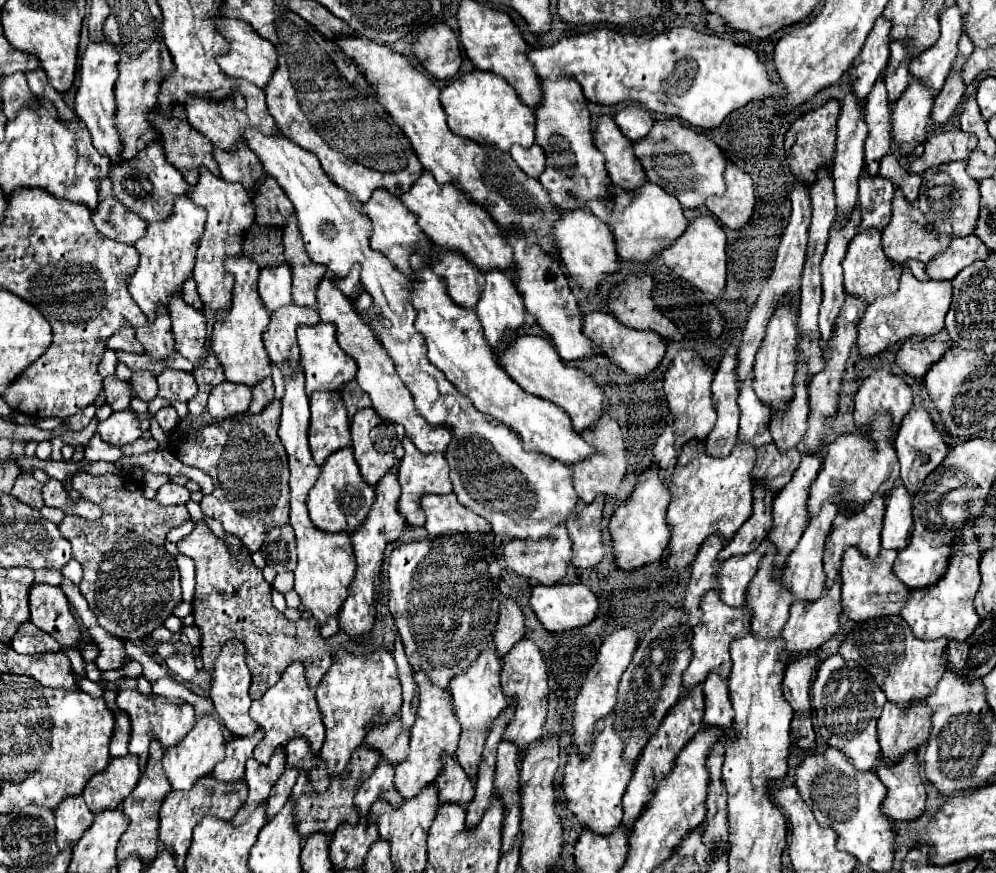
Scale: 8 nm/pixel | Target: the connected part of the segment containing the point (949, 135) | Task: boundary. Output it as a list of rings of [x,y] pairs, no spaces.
[[[961,129],[935,133],[927,139],[923,155],[913,159],[913,163],[909,165],[909,171],[923,173],[925,169],[947,161],[957,161],[957,159],[967,161],[969,153],[975,147],[977,147],[977,137],[973,137],[973,133],[965,133]]]

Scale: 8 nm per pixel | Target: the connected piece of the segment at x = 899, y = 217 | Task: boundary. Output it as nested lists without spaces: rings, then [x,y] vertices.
[[[895,189],[893,217],[891,217],[891,223],[883,229],[883,251],[893,263],[903,265],[907,259],[919,259],[919,261],[927,263],[931,257],[943,253],[945,247],[949,245],[949,241],[951,241],[949,235],[945,235],[945,233],[937,235],[937,231],[929,231],[927,217],[919,211],[919,207],[905,201],[905,195],[901,193],[901,189]]]

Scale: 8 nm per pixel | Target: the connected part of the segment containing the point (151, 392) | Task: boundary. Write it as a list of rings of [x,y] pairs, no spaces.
[[[135,371],[129,385],[143,401],[151,401],[157,395],[157,381],[151,371]]]

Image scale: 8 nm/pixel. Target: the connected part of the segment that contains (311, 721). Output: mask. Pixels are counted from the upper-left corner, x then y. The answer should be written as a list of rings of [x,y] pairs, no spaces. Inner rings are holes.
[[[301,661],[291,663],[283,671],[281,679],[271,689],[267,689],[265,695],[255,705],[251,705],[249,713],[259,723],[259,727],[265,729],[265,739],[253,751],[253,757],[259,763],[267,763],[269,757],[273,755],[275,747],[285,745],[289,739],[293,739],[297,735],[303,735],[311,741],[313,753],[321,751],[321,745],[323,745],[323,739],[325,739],[325,725],[323,725],[323,717],[321,717],[321,711],[319,711],[319,705],[317,705],[317,699],[315,699],[315,691],[307,683],[305,665],[301,665]]]

